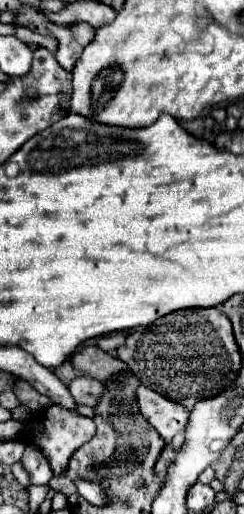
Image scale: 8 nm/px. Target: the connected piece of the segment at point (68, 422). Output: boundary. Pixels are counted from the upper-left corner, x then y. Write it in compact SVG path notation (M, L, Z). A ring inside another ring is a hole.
M50 405L44 411L30 413L30 417L26 419L24 433L22 433L22 441L36 445L42 451L42 455L48 459L52 473L60 475L68 467L68 459L76 451L76 447L88 443L94 437L94 431L96 431L96 427L90 417L84 417L78 411L72 411L72 409L66 409L60 405ZM32 425L42 425L42 429L38 431Z

